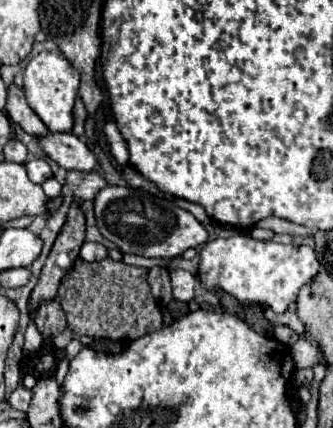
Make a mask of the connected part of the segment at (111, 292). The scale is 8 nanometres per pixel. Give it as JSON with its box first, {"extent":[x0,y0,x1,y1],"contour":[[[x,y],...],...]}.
{"extent":[57,258,163,340],"contour":[[[77,258],[73,268],[63,276],[57,296],[67,316],[69,330],[85,330],[83,334],[91,338],[137,340],[163,326],[161,310],[147,284],[147,270],[111,258],[101,262]]]}

